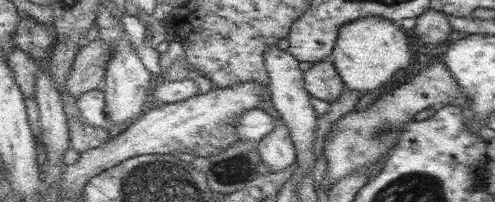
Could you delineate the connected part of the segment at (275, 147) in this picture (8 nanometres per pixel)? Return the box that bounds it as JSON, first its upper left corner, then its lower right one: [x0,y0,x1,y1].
[257,115,296,173]

